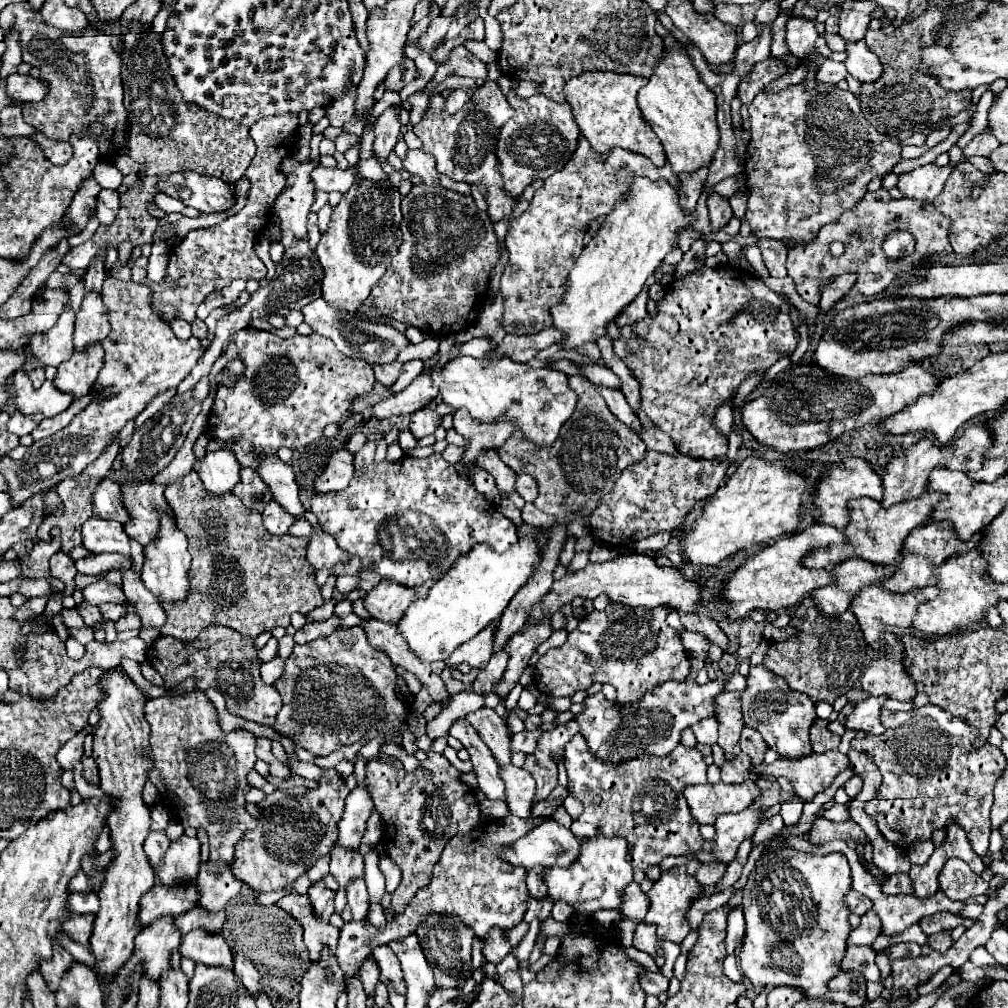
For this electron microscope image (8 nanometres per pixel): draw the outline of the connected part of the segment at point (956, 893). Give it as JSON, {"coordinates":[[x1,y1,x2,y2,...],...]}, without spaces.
{"coordinates":[[958,858,946,862,940,874,942,890,950,900,968,900,986,894,990,884,980,878,980,874,972,872,970,866]]}

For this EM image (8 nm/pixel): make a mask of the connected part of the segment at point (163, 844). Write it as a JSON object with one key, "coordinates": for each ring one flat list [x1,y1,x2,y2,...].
{"coordinates":[[154,830,150,832,150,838,146,838,144,842,144,852,152,866,158,866,164,860,168,846,170,846,170,840,166,838,164,832,154,832]]}

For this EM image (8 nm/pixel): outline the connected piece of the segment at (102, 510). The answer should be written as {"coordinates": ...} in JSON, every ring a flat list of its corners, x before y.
{"coordinates":[[102,480,96,490,94,490,94,514,106,520,118,520,122,524,130,522,130,514,126,510,126,506,122,504,122,492,120,492,120,484,112,482,112,480]]}

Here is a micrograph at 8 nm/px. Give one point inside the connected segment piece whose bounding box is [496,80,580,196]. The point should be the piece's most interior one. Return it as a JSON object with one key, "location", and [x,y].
{"location":[539,140]}

